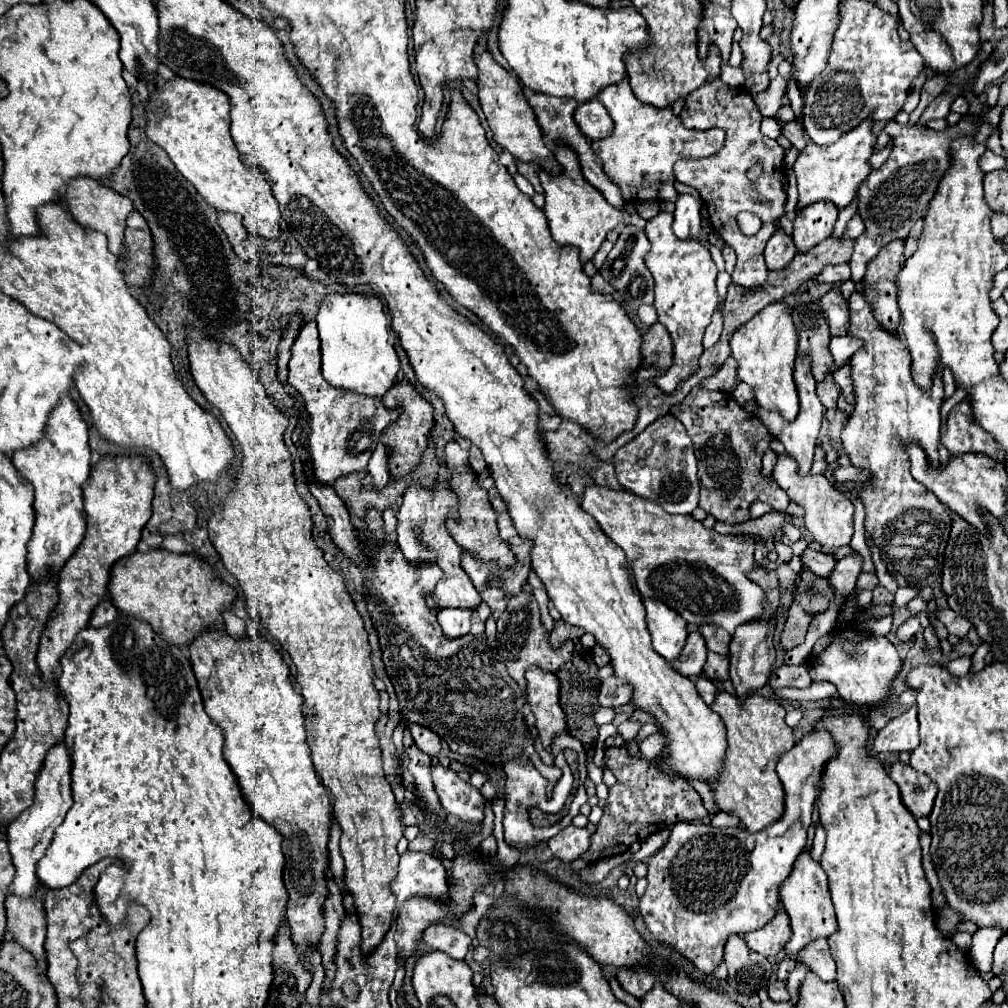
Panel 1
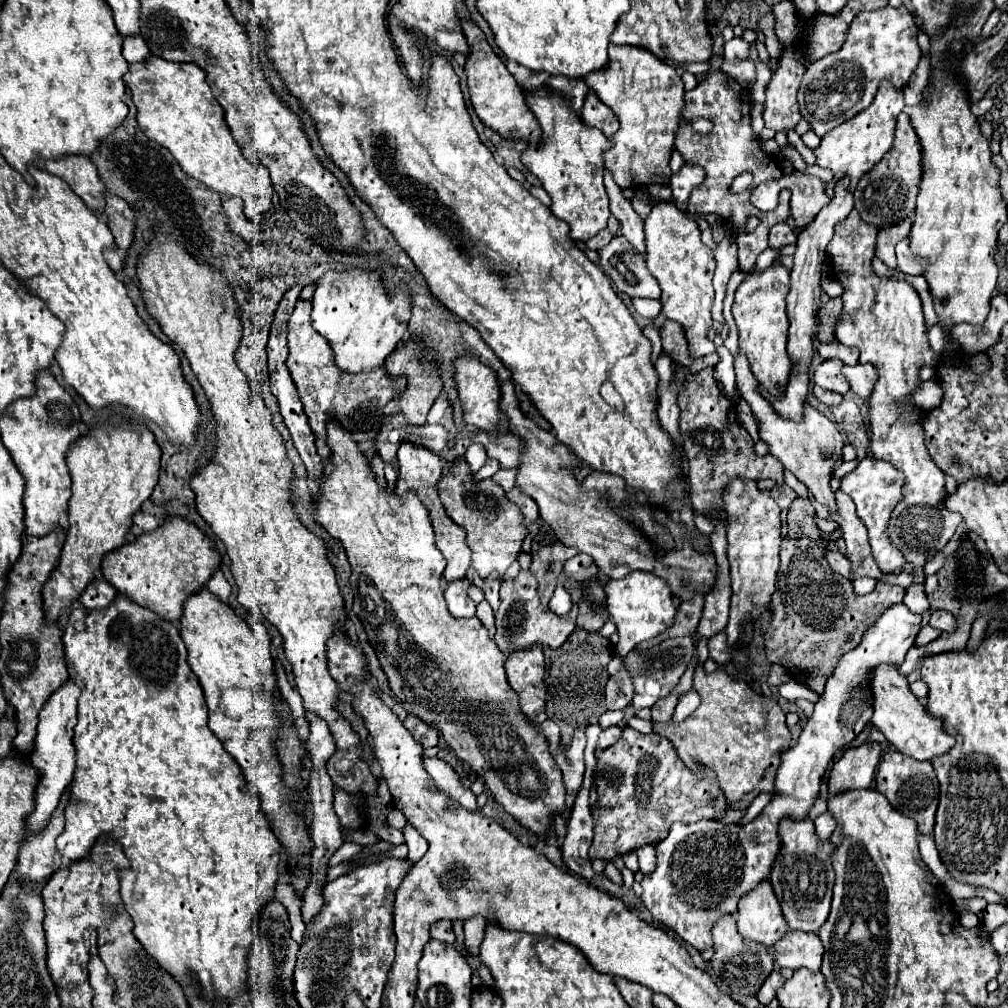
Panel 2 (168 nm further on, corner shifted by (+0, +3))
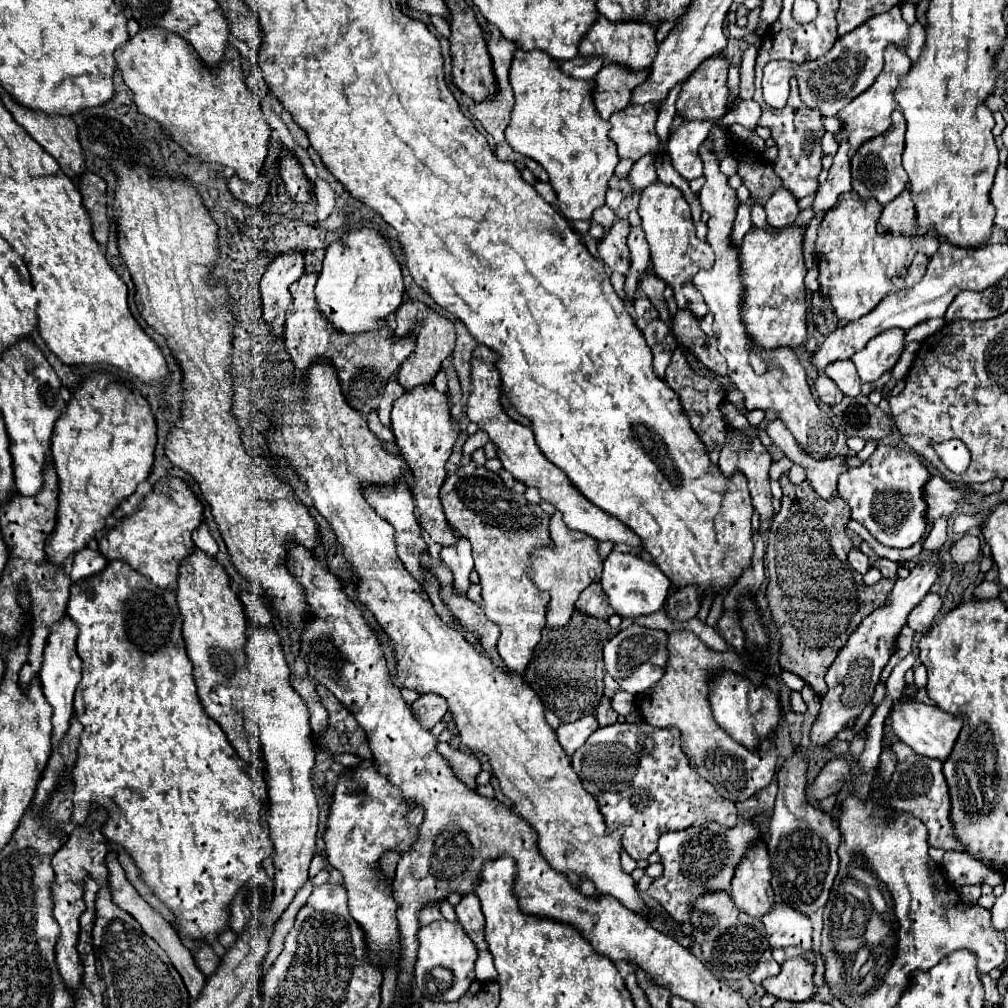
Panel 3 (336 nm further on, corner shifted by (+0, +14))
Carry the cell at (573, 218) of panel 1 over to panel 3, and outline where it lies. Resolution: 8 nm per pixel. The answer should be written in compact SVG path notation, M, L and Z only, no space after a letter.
M516 50L510 66L510 86L514 90L516 104L512 108L510 126L506 128L506 140L516 152L536 160L548 172L558 198L558 210L566 220L592 220L592 212L606 204L608 180L620 160L616 154L616 142L608 136L610 124L602 120L592 106L592 82L568 78L560 72L558 62L552 62L552 58L548 58L548 54L540 54L540 50L532 50L532 54Z

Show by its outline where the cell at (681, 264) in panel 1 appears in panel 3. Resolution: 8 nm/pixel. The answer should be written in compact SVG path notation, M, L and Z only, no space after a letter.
M662 182L650 184L640 194L640 206L638 214L642 218L642 228L646 234L646 240L650 244L652 252L652 268L656 276L660 276L672 290L678 308L690 310L698 320L702 320L708 314L708 306L694 286L694 276L700 268L712 266L712 250L706 242L702 242L696 236L694 220L690 216L690 206L684 200L682 192L674 186L666 186Z

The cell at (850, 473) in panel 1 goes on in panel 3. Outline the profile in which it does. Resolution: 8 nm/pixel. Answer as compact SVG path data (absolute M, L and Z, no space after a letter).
M882 444L872 452L872 456L866 462L862 462L862 466L852 468L840 476L838 494L840 494L840 498L844 498L844 502L848 502L850 510L852 510L852 518L856 522L860 522L880 544L884 544L888 548L910 548L926 532L924 500L920 498L920 490L924 488L924 482L928 478L930 478L930 470L926 464L922 464L922 460L916 454L904 452L898 446Z

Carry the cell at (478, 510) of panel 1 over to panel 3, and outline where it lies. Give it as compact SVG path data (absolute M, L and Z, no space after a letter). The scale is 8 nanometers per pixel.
M472 460L444 480L440 498L450 526L472 544L474 566L480 574L484 612L502 632L498 654L508 672L524 676L534 648L540 642L548 604L548 594L536 592L536 586L526 576L526 568L534 548L552 544L548 536L550 516L540 506L530 504L524 494L506 488L498 474L488 472L484 466L476 466Z

